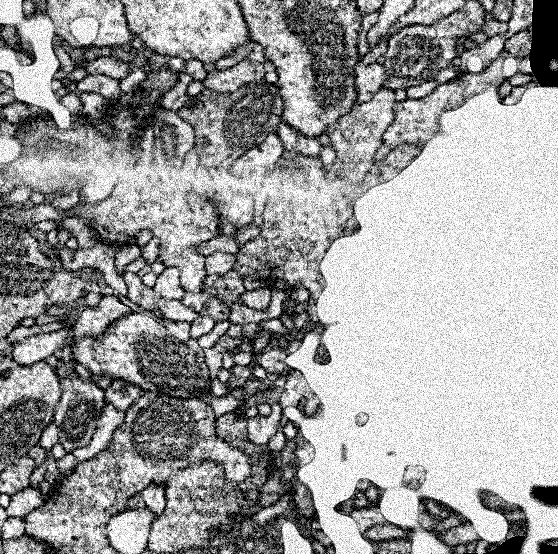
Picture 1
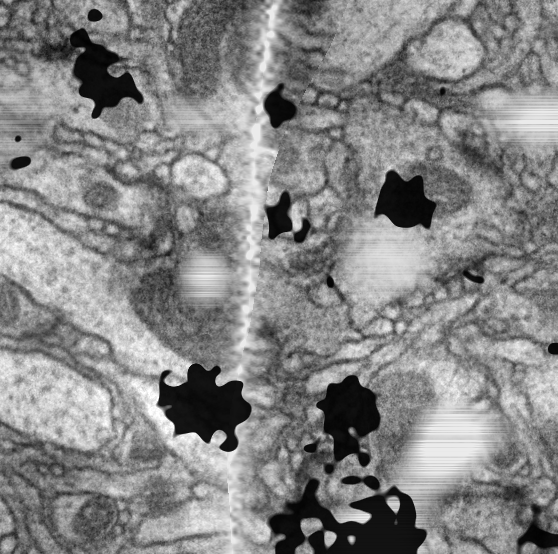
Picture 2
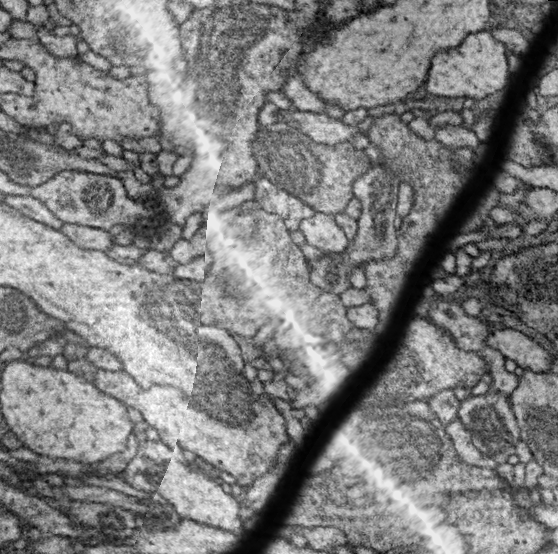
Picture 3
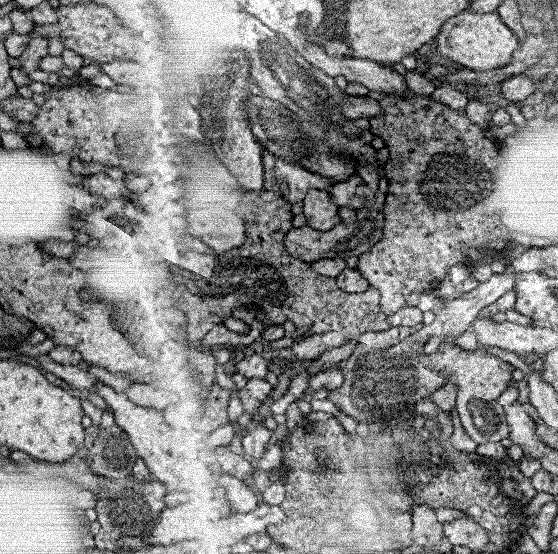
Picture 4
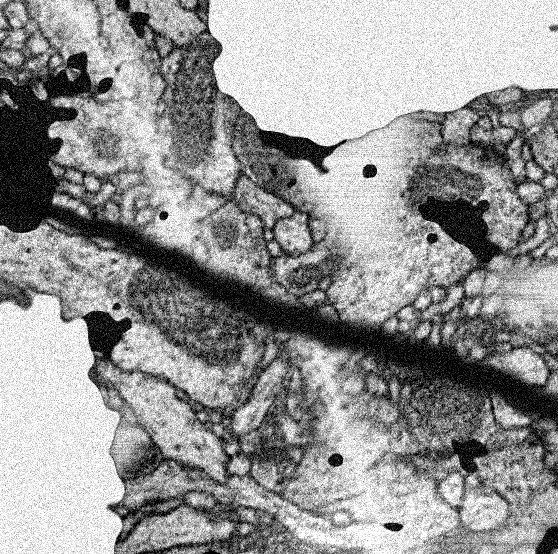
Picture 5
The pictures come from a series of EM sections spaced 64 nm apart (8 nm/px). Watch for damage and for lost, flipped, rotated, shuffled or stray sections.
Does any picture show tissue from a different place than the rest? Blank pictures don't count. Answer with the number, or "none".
none

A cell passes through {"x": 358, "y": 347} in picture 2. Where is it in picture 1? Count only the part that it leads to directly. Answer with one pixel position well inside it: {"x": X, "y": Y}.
{"x": 173, "y": 310}

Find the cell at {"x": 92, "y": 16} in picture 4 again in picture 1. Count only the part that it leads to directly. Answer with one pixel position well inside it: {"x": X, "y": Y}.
{"x": 416, "y": 55}

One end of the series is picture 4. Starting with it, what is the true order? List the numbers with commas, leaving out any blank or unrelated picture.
4, 2, 5, 3, 1

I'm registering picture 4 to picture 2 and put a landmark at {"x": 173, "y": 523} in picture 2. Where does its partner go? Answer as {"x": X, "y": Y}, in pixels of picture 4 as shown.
{"x": 145, "y": 533}

